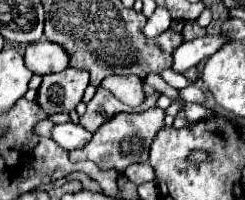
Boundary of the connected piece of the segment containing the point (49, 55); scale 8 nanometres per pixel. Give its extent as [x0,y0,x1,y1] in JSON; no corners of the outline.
[24,39,68,75]

